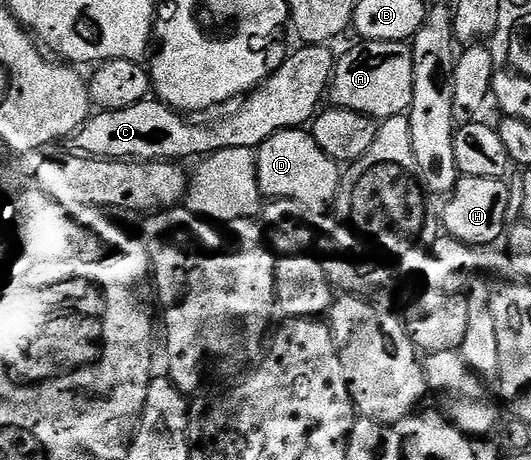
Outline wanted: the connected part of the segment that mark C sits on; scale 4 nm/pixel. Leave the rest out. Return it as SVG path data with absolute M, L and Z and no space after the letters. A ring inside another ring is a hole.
M308 44L305 48L298 49L293 56L292 53L285 55L279 68L267 80L263 80L256 89L243 97L242 102L235 105L237 108L229 116L214 121L212 128L208 124L195 124L192 118L185 118L177 109L170 107L169 104L163 104L155 98L145 98L139 100L134 106L126 106L125 108L93 111L88 121L80 127L78 133L79 151L83 152L85 156L97 156L107 160L134 160L137 162L171 160L180 162L190 159L191 156L203 158L210 152L226 150L227 148L255 150L275 132L281 132L287 128L304 128L317 115L318 109L321 107L321 105L319 106L320 99L323 96L325 99L326 93L329 91L336 62L337 57L332 56L331 50L323 48L320 44Z

